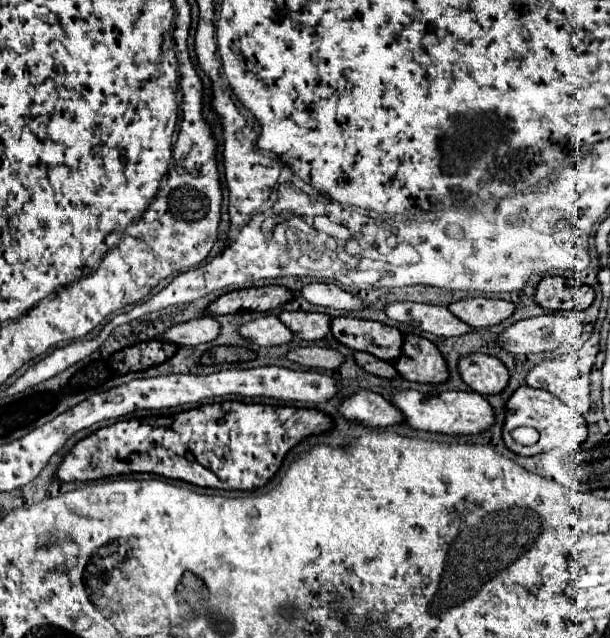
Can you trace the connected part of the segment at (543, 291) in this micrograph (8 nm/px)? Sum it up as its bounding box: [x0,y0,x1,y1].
[536,277,594,311]

